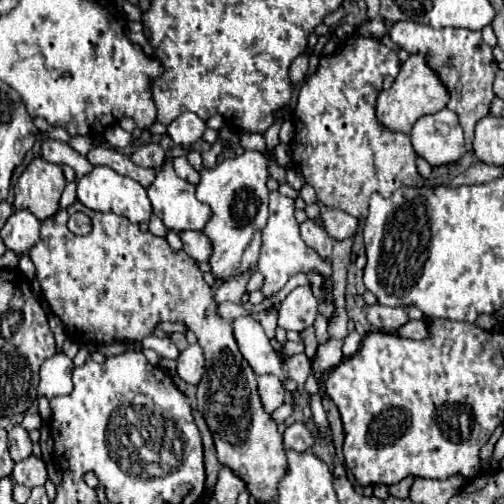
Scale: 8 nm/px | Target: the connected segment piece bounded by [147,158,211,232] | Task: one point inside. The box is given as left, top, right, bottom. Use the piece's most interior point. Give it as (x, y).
(173, 199)

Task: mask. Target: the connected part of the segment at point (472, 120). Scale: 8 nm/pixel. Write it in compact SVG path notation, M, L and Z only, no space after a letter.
M395 22L389 28L389 38L399 44L409 54L423 54L427 60L427 66L439 76L439 80L445 84L449 92L447 108L457 112L461 128L465 132L465 148L471 152L473 142L473 130L477 120L489 114L489 104L495 98L493 94L493 78L497 68L497 62L491 54L491 48L483 44L481 32L465 30L465 28L441 28L435 30L431 26L419 24L419 22Z

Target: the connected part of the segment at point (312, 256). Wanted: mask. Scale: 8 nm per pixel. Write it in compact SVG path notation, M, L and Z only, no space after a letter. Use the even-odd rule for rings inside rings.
M277 190L269 192L269 220L267 226L263 228L263 248L261 248L261 256L257 262L257 270L261 270L261 274L265 276L265 284L261 288L263 296L271 296L277 290L281 290L285 286L285 282L295 276L297 272L309 272L309 270L319 270L321 274L329 276L333 274L333 268L327 260L321 260L319 254L315 250L311 250L299 236L299 224L294 216L295 206L293 200L279 194Z

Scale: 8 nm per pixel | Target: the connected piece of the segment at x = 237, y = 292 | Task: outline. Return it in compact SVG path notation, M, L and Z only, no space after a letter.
M251 272L235 276L233 280L213 288L213 300L217 304L221 304L221 302L241 302L241 296L245 294L245 284L247 284L249 276L251 276Z

